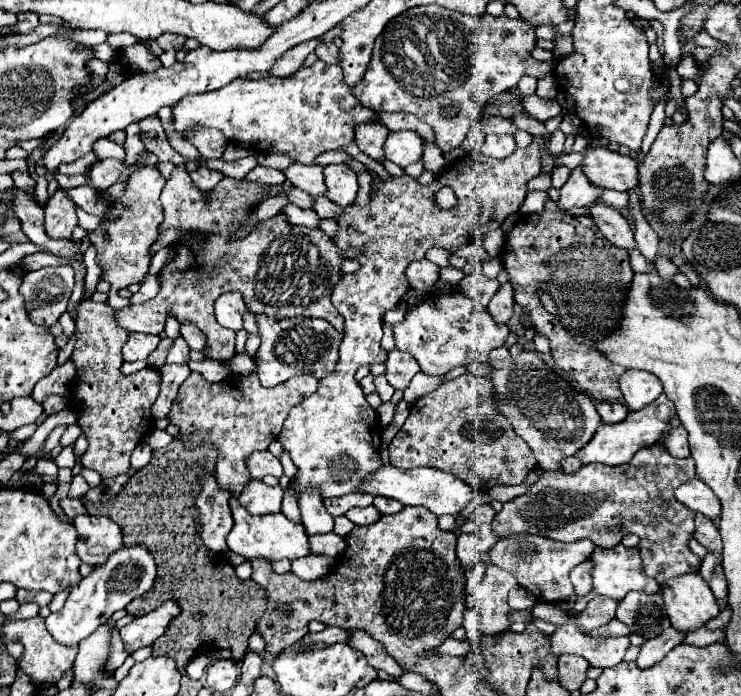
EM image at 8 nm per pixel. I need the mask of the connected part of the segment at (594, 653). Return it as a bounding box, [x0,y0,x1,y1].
[550,624,630,668]

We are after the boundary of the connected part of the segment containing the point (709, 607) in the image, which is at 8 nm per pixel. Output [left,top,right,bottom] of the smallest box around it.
[662,574,720,632]

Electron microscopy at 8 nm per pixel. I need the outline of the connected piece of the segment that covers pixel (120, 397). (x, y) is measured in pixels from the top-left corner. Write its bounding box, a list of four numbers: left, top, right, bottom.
[70,300,160,478]

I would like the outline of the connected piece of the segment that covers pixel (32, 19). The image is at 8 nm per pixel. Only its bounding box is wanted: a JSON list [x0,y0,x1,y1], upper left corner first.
[18,12,40,32]

